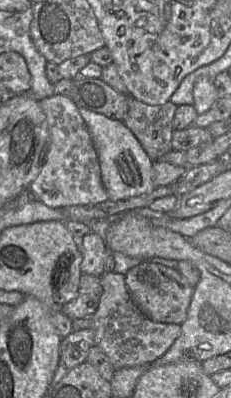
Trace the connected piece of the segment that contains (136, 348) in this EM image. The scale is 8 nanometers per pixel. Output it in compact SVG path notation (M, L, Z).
M105 272L101 276L103 293L92 316L95 345L109 358L115 370L151 364L172 346L181 334L179 324L159 323L148 318L132 300L125 283L125 275Z

